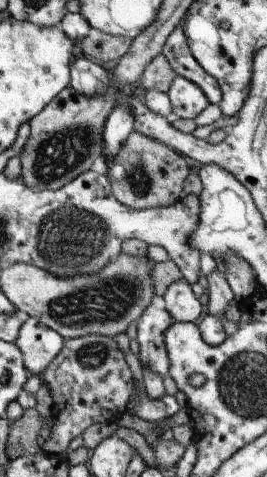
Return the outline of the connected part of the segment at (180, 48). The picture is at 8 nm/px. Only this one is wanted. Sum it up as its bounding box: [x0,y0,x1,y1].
[162,24,222,105]

